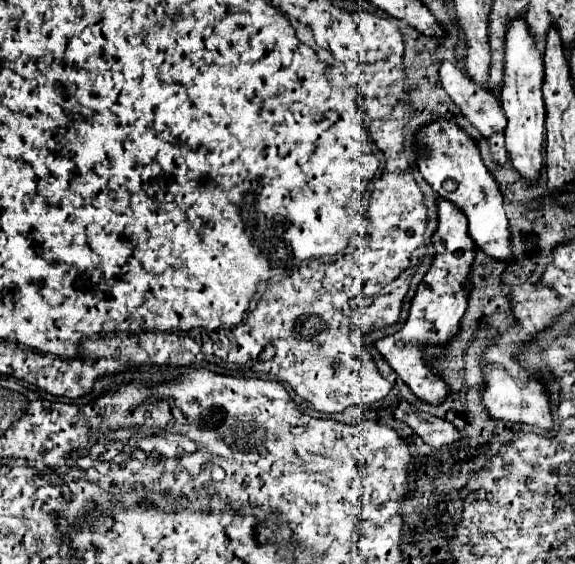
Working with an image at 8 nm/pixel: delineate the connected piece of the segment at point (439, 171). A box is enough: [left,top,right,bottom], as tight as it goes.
[417,120,513,262]

